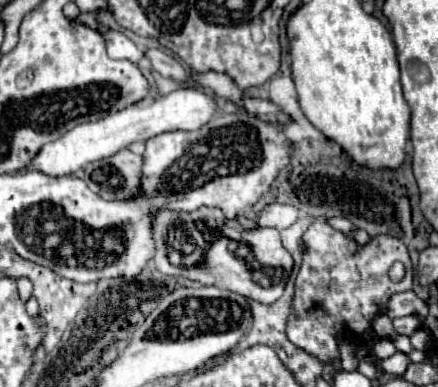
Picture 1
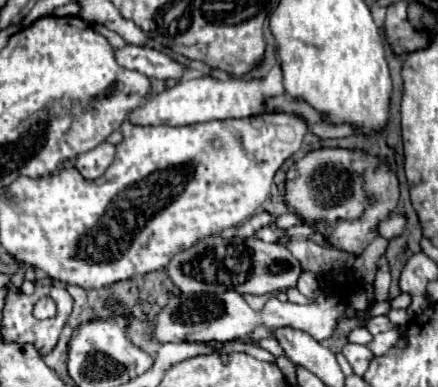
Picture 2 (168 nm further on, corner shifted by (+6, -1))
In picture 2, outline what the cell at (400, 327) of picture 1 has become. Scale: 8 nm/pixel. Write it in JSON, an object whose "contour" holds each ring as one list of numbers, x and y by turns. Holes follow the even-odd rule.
{"contour":[[374,317,374,319,368,319,366,329,368,329,372,335,378,335,378,333,384,333,384,331,394,329,394,323,392,323,388,317]]}

